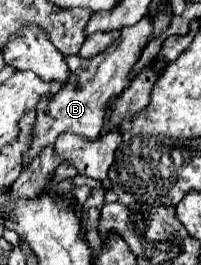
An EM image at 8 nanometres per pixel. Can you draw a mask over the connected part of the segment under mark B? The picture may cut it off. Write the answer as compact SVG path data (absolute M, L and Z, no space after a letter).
M142 18L138 24L124 28L120 34L120 38L102 54L96 56L92 60L84 60L80 56L64 56L68 68L72 70L70 80L60 88L60 92L52 98L44 96L36 108L36 128L32 134L32 146L28 150L28 154L24 154L24 170L28 168L28 164L32 162L34 154L40 154L42 148L46 146L54 146L56 138L64 132L72 132L78 136L84 136L88 140L96 140L102 124L104 124L104 116L108 110L108 104L114 102L114 98L128 86L128 74L132 70L132 66L136 64L136 60L140 58L148 36L152 34L152 18Z

